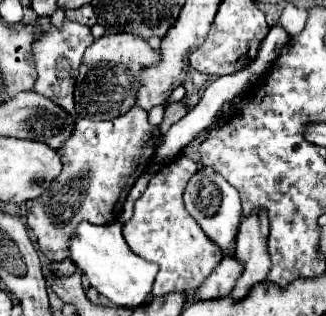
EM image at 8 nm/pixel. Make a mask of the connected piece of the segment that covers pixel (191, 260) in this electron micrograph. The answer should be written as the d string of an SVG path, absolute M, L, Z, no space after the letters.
M181 155L173 163L165 165L157 175L151 177L149 187L137 199L133 219L123 225L123 237L125 237L127 245L131 247L131 251L135 255L139 255L139 257L147 259L147 261L153 261L153 263L159 265L159 270L152 287L153 297L165 295L171 291L185 291L185 293L197 291L197 287L205 281L205 277L223 259L223 251L215 243L211 243L211 239L207 239L207 235L203 233L203 229L195 223L195 219L187 213L187 209L183 205L183 189L185 189L185 183L193 177L193 173L197 169L199 169L199 165L193 159L185 157L185 155Z

